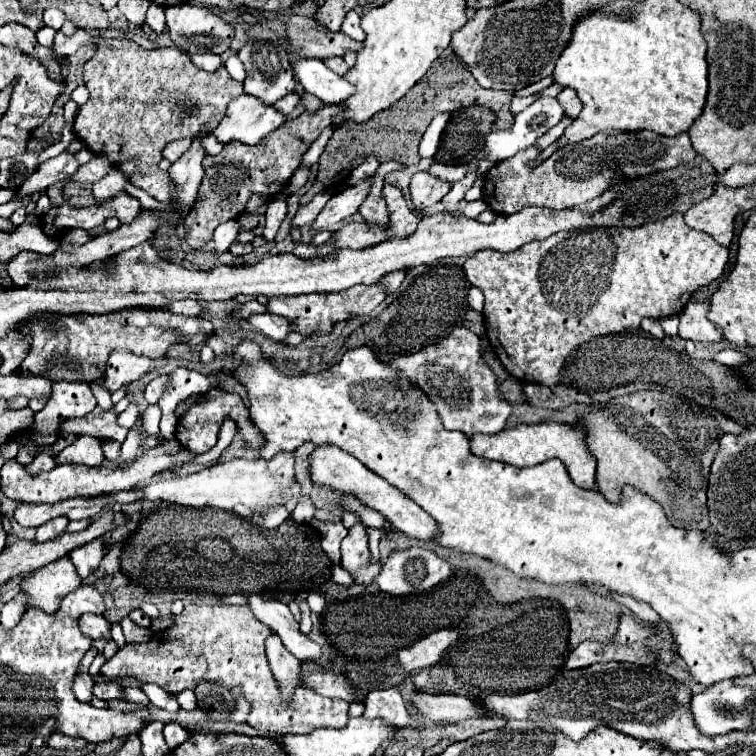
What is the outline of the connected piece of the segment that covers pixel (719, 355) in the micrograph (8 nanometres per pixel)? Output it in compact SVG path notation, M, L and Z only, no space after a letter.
M725 348L725 350L719 350L713 354L713 360L719 362L719 364L725 364L725 366L743 366L751 360L749 354L741 352L741 350L735 350L735 348Z

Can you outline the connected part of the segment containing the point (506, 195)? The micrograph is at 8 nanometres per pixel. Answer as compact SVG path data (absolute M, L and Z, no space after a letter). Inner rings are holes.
M639 130L639 132L619 132L619 134L595 134L591 140L585 140L581 144L575 146L565 146L559 148L557 152L553 152L547 160L537 162L537 156L541 154L541 150L537 146L533 148L525 148L519 154L515 154L513 158L507 158L503 162L497 162L487 174L485 174L485 202L487 206L497 212L497 214L515 214L525 206L547 206L547 208L577 208L597 196L601 196L607 186L611 186L611 178L615 178L615 174L627 174L627 178L635 178L635 176L645 176L645 174L655 174L659 170L667 170L667 168L675 168L679 164L687 164L691 160L695 160L697 152L691 146L689 134L677 134L677 136L663 136L663 134L655 134L651 130Z

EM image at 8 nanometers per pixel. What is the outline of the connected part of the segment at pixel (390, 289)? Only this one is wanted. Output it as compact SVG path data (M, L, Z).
M393 272L393 274L387 274L387 278L381 278L381 284L385 286L387 294L393 294L401 286L403 278L405 278L405 272Z

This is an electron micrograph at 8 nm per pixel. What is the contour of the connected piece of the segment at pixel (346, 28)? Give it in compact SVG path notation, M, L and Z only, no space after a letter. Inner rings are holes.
M349 10L343 24L341 24L341 32L347 34L353 40L365 40L365 32L359 26L359 14L355 10Z

